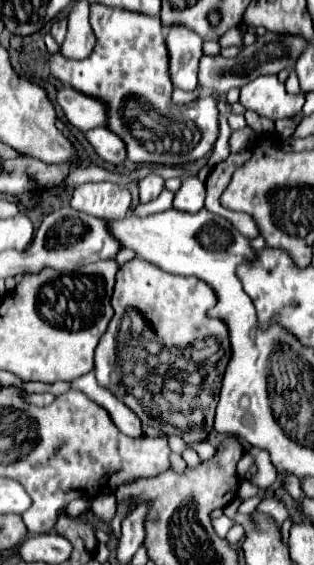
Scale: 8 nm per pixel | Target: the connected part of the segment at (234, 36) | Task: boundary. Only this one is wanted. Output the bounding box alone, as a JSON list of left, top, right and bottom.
[219,28,246,49]

